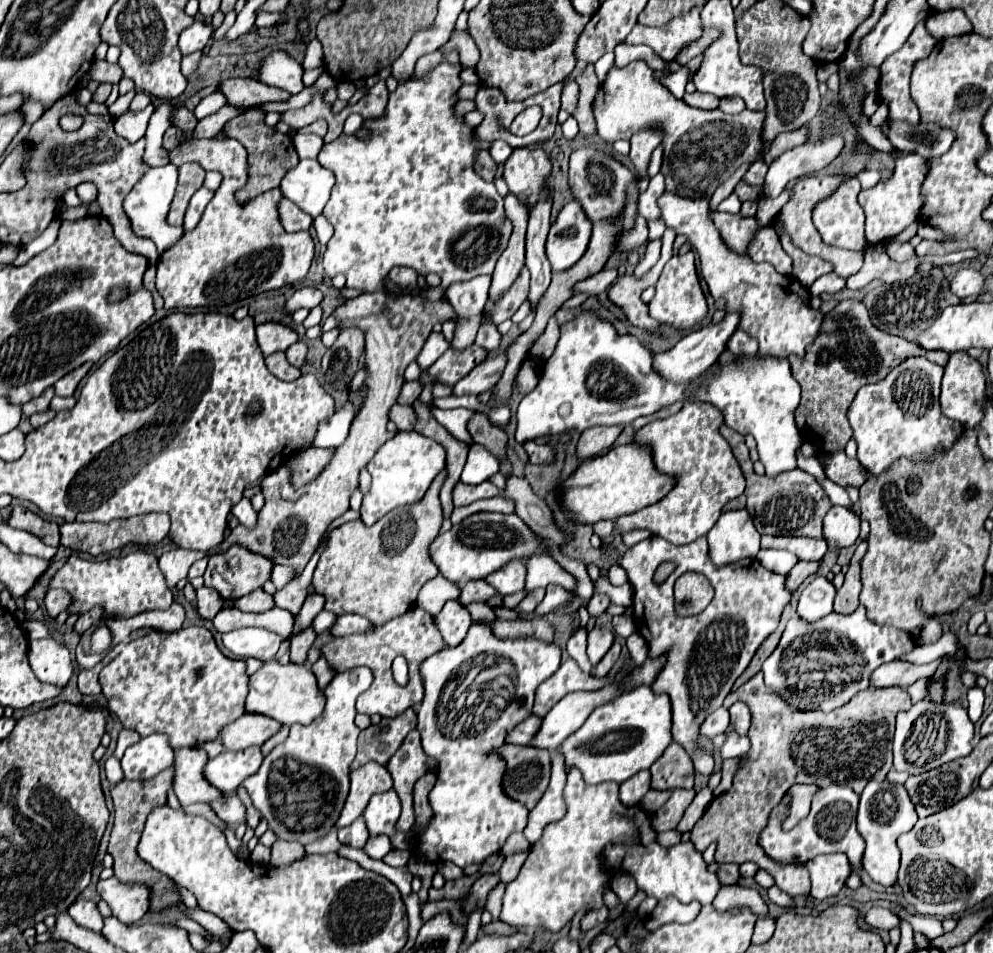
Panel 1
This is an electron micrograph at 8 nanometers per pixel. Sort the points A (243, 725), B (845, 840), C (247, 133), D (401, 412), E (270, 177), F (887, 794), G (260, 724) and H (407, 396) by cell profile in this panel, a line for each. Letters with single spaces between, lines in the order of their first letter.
A G
B
C E
D
F
H

